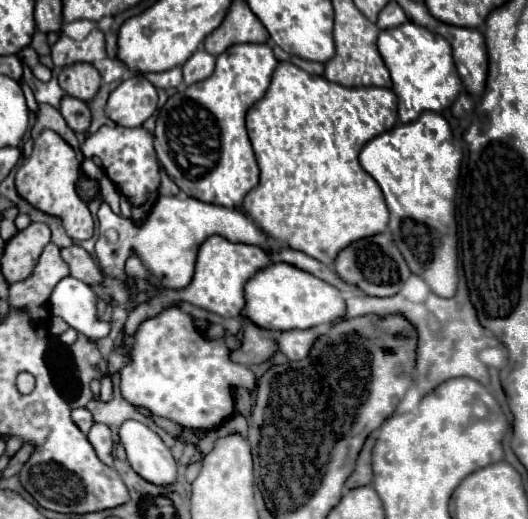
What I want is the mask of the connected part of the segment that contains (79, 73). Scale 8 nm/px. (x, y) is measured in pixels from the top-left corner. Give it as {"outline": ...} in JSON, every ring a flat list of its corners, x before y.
{"outline":[[76,63,76,65,64,67,58,73,58,83,66,91,66,95,72,95,80,101,92,101,100,91,102,77,92,65]]}

